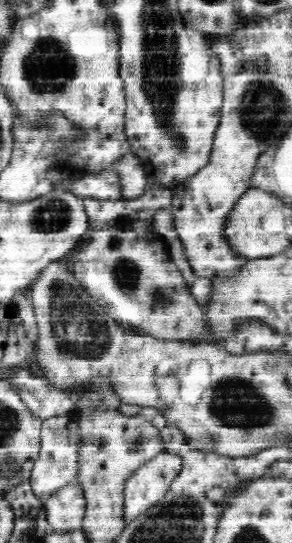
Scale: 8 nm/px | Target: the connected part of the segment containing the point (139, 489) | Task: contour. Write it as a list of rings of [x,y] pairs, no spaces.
[[[163,450],[132,474],[124,484],[124,510],[126,522],[133,522],[165,498],[171,483],[184,468],[180,454]]]

